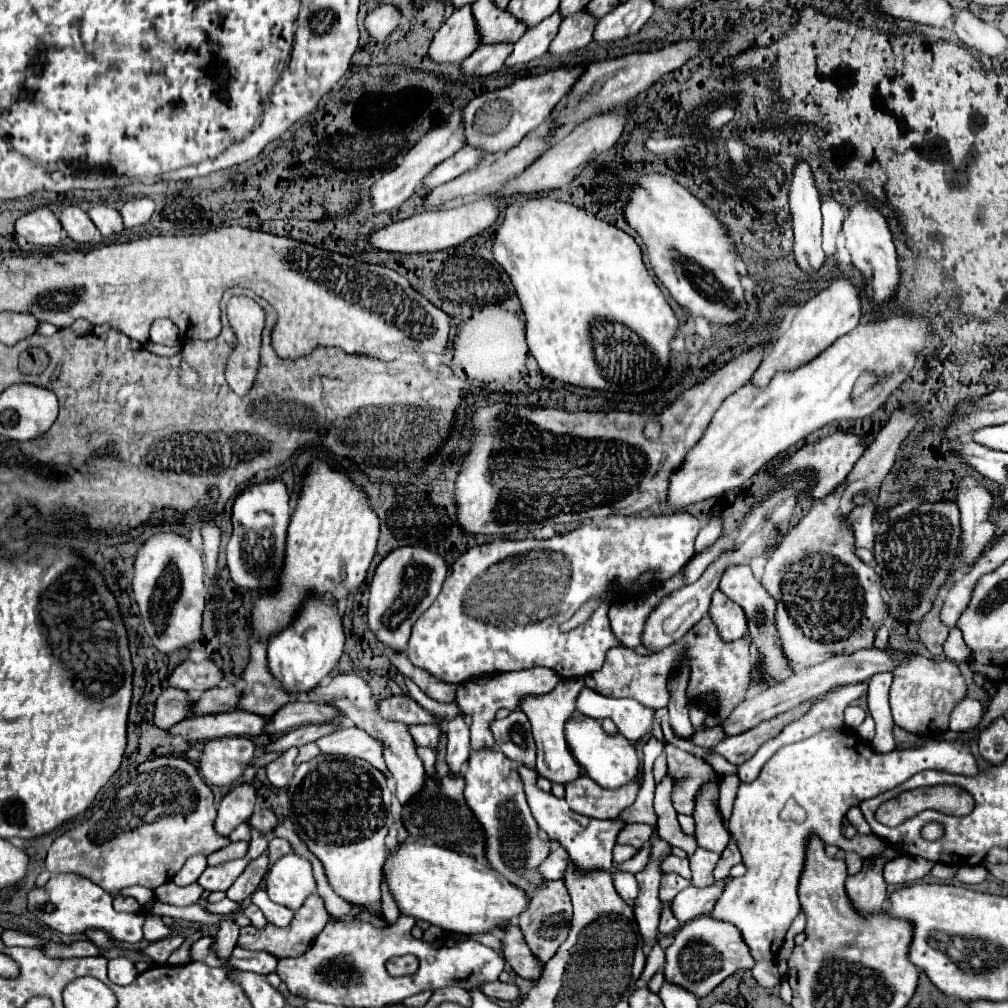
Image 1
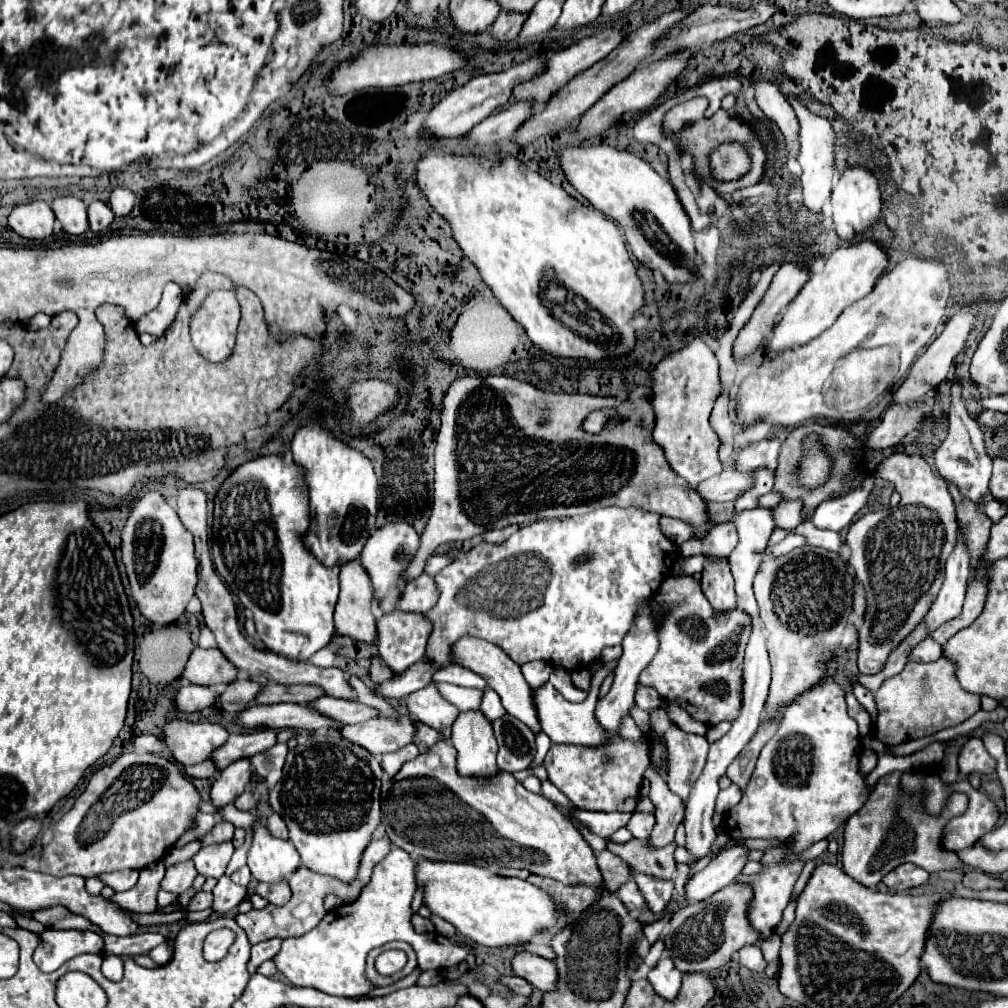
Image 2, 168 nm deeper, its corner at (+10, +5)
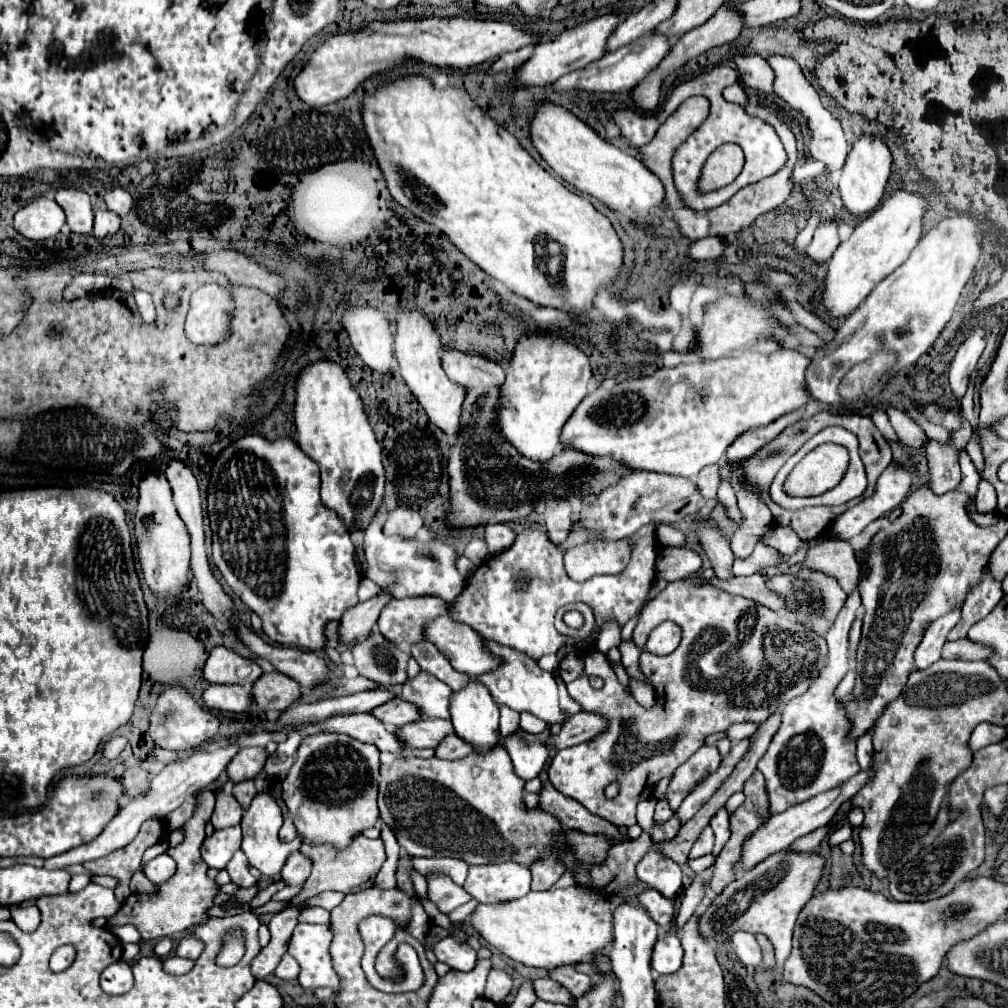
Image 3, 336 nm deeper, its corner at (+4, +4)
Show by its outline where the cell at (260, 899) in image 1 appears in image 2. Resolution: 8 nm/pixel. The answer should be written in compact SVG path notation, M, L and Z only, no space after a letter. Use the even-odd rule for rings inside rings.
M286 881L282 883L274 883L274 885L266 885L266 883L260 883L256 887L256 893L260 897L264 897L270 905L286 905L288 899L290 899L290 887Z

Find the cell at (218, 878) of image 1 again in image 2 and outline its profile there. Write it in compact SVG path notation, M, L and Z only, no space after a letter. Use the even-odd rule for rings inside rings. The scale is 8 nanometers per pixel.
M222 843L222 845L208 845L208 847L202 847L196 855L194 855L194 865L196 865L196 871L204 877L222 877L226 867L228 867L228 861L234 853L234 847L232 843Z

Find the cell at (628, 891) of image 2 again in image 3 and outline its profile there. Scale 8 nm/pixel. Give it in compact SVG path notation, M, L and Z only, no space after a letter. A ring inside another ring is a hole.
M648 890L648 892L642 892L638 896L638 902L646 906L646 910L650 912L650 916L656 924L660 924L660 926L672 924L674 914L676 914L674 900L664 898L662 894L658 894L658 890Z

